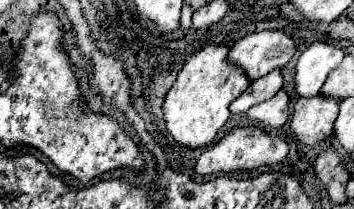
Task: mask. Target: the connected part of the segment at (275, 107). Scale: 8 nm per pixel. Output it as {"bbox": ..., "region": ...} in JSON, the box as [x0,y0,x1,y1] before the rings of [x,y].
{"bbox":[245,90,289,130],"region":[[[279,90],[271,100],[257,104],[245,112],[245,116],[251,122],[259,124],[265,130],[283,126],[287,122],[287,114],[289,114],[289,96],[285,94],[285,90]]]}

